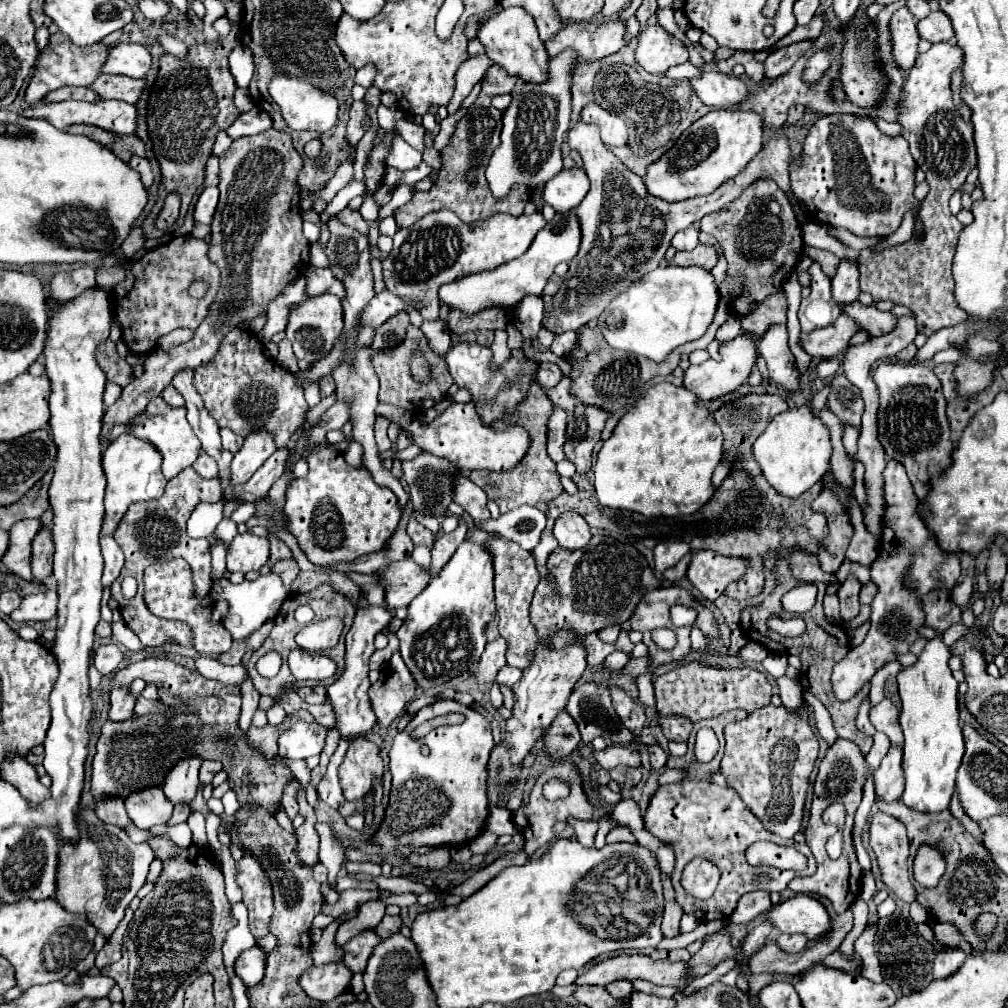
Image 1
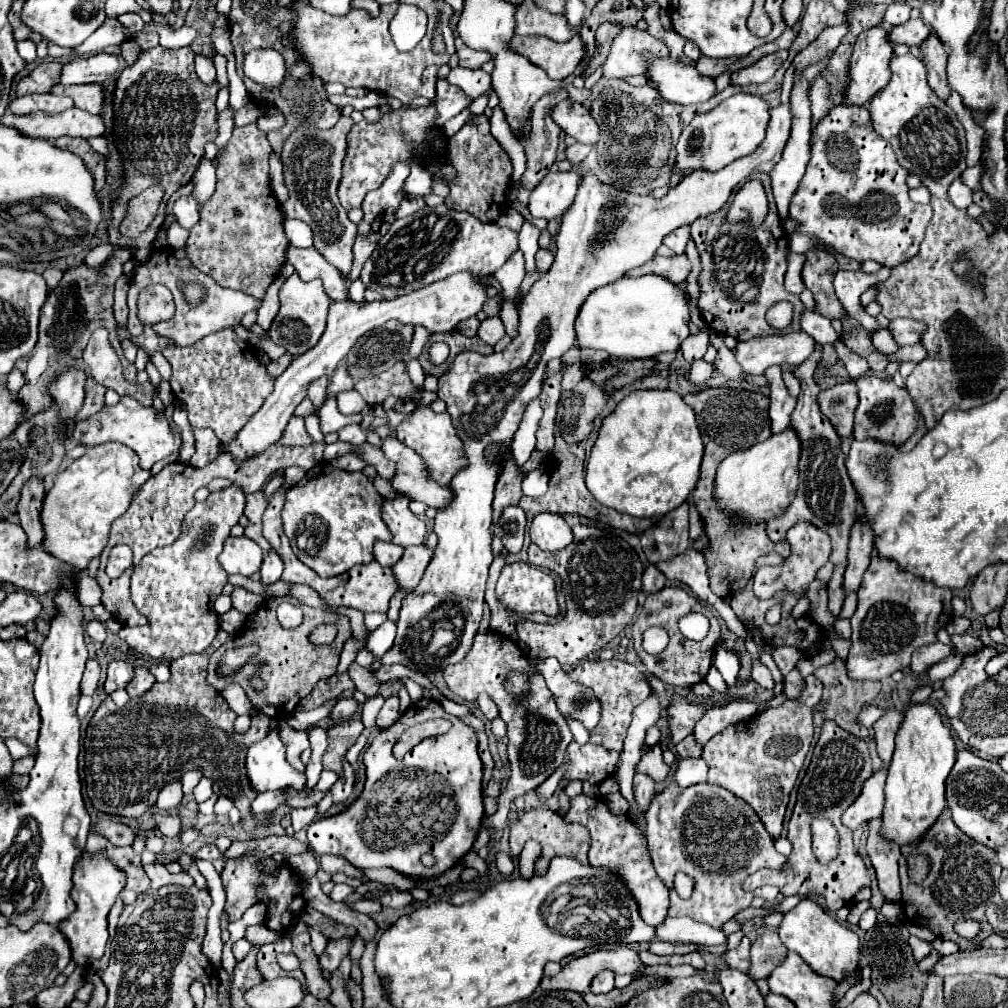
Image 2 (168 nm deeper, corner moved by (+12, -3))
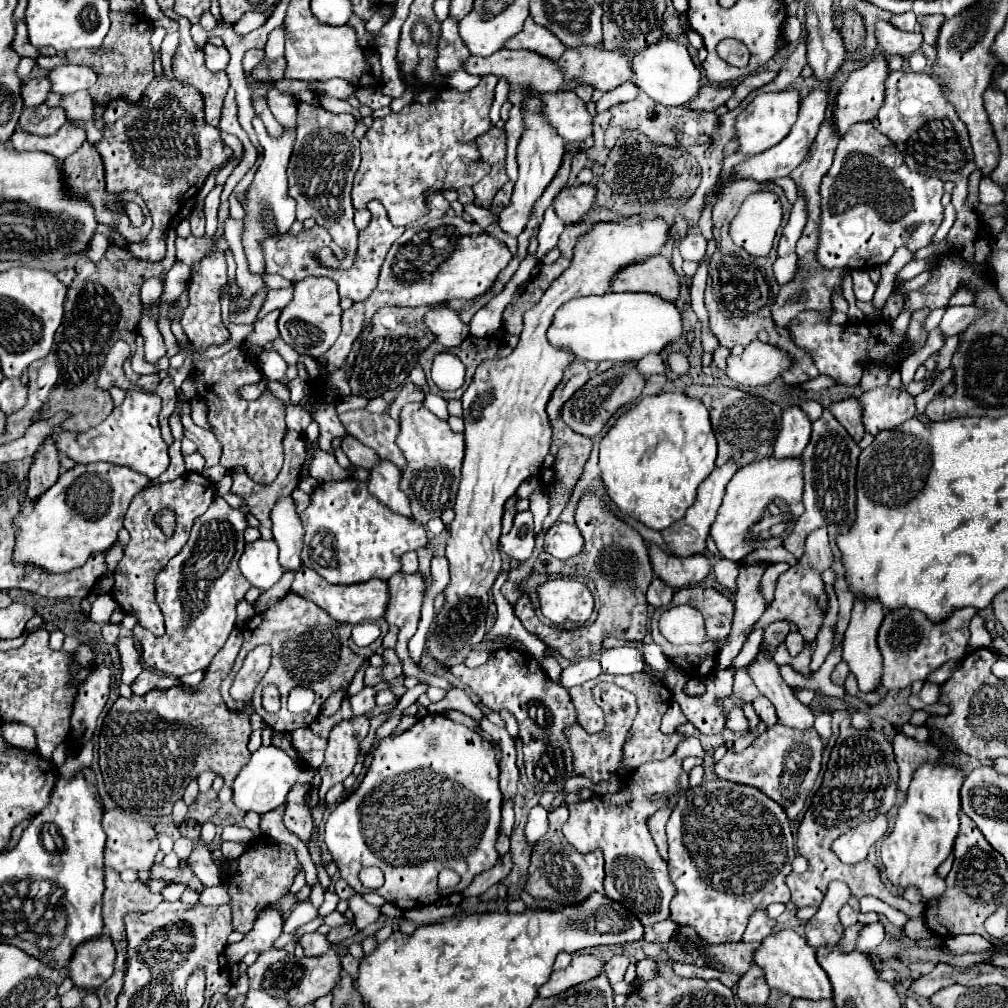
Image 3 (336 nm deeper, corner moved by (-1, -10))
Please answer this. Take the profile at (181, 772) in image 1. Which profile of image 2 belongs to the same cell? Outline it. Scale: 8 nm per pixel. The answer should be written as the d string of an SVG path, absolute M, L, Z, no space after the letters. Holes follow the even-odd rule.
M171 783L171 785L161 789L159 799L157 799L157 809L161 809L161 811L173 809L173 807L177 807L181 803L181 799L183 799L181 783Z

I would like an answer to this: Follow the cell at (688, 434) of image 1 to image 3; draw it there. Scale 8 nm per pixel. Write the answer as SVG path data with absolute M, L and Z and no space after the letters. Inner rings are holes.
M658 394L642 398L630 412L618 418L618 422L606 432L600 444L600 470L602 482L610 500L626 516L636 518L648 528L664 530L680 520L696 500L698 486L714 470L716 438L710 426L708 410L700 400L692 400L684 394Z

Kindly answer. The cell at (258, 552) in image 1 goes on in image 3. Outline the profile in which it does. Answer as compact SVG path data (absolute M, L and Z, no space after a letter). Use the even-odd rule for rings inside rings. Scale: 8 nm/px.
M260 538L252 544L246 544L244 552L240 556L240 570L252 586L256 586L260 590L272 588L284 572L282 566L278 564L276 542Z

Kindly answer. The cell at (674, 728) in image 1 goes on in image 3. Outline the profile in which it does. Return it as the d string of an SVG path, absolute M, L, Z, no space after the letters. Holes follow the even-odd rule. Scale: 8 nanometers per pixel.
M684 738L676 752L670 758L648 762L636 768L626 788L618 794L602 794L592 796L584 800L582 804L570 804L570 818L564 824L562 832L566 840L576 850L596 850L600 848L604 852L606 860L606 878L604 878L604 890L612 900L622 902L644 926L662 922L670 916L670 900L672 894L676 894L672 880L668 878L668 864L658 854L658 848L646 828L646 820L650 814L654 814L658 808L666 804L666 800L650 802L648 796L652 794L672 794L676 790L688 788L688 774L682 770L682 760L686 756L704 756L704 750L700 746L698 738Z

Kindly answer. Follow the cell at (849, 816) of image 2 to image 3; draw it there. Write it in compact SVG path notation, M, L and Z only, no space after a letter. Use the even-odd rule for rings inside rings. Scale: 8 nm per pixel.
M878 814L872 822L864 822L848 830L846 834L842 834L832 846L832 850L842 862L856 864L868 856L868 850L872 848L872 844L878 838L882 838L886 830L888 830L888 818L886 814Z

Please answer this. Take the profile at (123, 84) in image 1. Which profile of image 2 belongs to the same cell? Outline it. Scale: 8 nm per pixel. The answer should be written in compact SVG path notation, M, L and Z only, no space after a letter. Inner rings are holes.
M87 83L87 85L69 85L65 87L65 95L73 99L77 109L83 109L91 115L101 113L103 103L103 87L99 83Z

